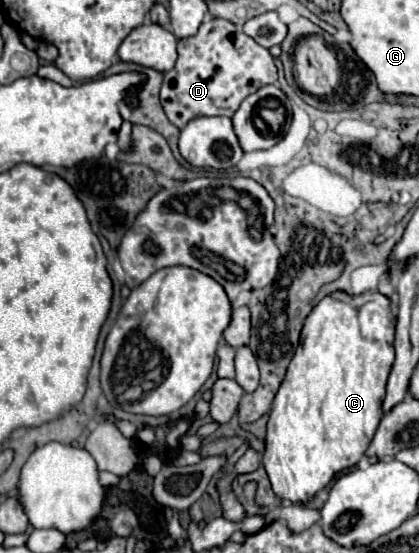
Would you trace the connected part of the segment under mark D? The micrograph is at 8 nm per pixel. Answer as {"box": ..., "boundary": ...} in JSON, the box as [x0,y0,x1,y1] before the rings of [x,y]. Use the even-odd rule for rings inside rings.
{"box":[160,18,278,128],"boundary":[[[212,18],[212,20],[204,20],[194,36],[178,40],[178,60],[176,60],[174,68],[164,74],[160,100],[162,100],[168,120],[174,126],[184,128],[190,120],[200,118],[200,116],[232,118],[234,112],[238,110],[240,102],[246,96],[254,94],[258,88],[262,88],[266,84],[276,84],[276,80],[278,80],[278,70],[276,70],[272,54],[266,48],[262,48],[258,42],[254,42],[242,30],[238,30],[232,22],[228,22],[224,18]]]}

